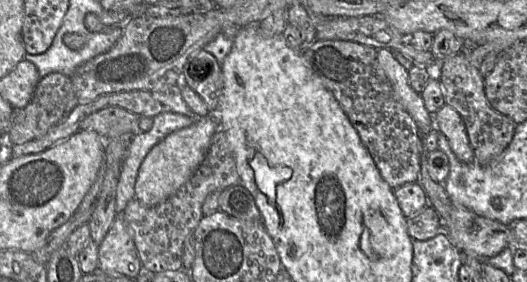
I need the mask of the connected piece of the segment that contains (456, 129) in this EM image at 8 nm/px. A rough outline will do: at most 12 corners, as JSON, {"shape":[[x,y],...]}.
{"shape":[[445,104],[435,128],[456,157],[477,162],[461,115]]}

